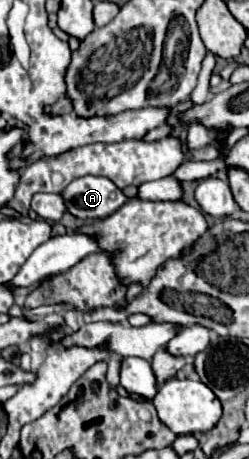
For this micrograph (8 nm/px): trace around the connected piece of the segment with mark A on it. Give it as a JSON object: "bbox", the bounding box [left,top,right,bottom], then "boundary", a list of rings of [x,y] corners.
{"bbox":[60,177,128,219],"boundary":[[[78,177],[60,193],[66,209],[78,219],[104,219],[120,209],[128,197],[106,177]]]}

